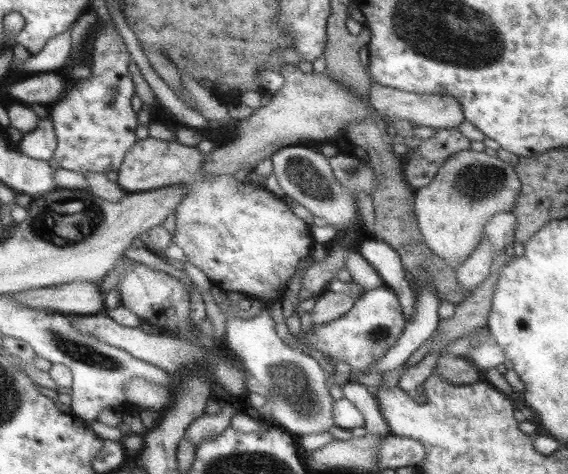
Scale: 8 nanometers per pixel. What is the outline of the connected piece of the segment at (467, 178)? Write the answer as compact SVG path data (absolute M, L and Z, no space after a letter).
M467 148L465 150L458 151L457 153L451 154L437 170L437 173L433 176L433 179L425 186L414 190L414 213L416 214L416 221L419 227L419 232L421 237L423 237L423 242L427 245L427 248L431 250L436 257L439 257L443 262L450 266L451 268L457 268L459 265L463 264L467 258L469 258L472 252L481 238L481 233L483 233L483 228L487 224L487 220L493 217L495 213L510 212L511 208L515 205L516 199L518 198L520 192L520 181L516 176L514 167L510 163L506 163L501 159L497 158L496 155L489 151L477 152Z

